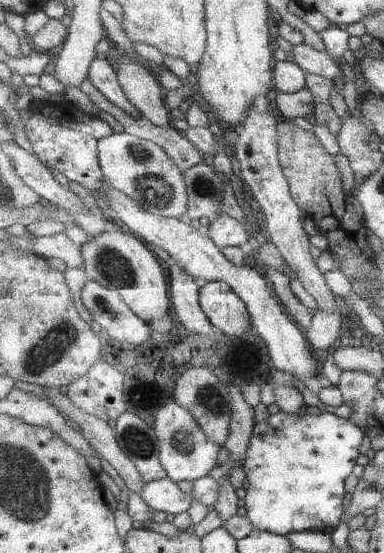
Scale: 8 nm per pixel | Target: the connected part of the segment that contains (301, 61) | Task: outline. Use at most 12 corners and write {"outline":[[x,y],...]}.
{"outline":[[308,43],[292,46],[293,61],[308,73],[346,81],[327,52]]}

